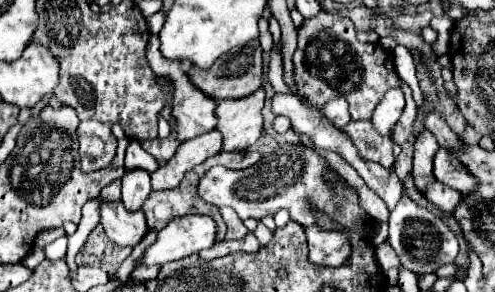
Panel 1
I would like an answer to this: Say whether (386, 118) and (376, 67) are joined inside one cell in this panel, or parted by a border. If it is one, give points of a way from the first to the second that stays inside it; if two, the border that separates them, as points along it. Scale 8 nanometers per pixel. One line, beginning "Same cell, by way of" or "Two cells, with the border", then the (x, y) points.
Two cells, with the border (370, 120), (375, 108), (388, 91), (402, 89)

